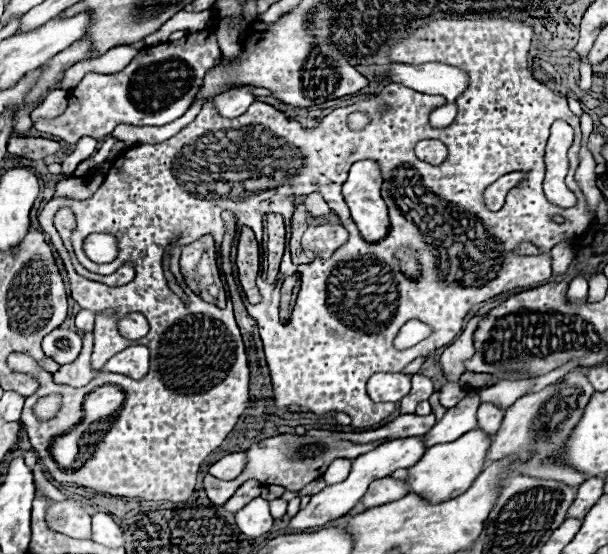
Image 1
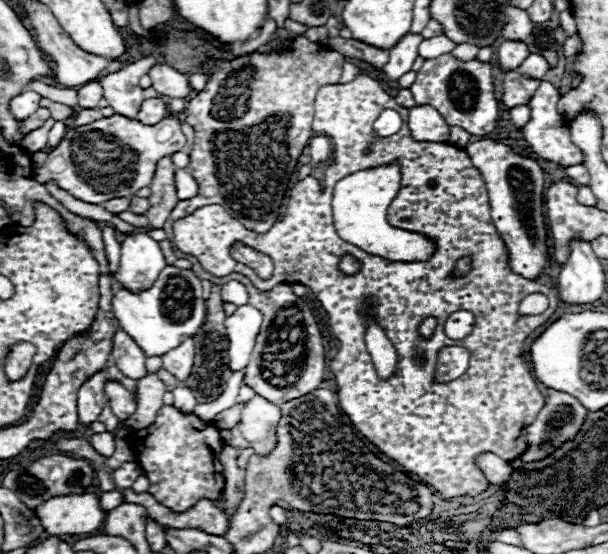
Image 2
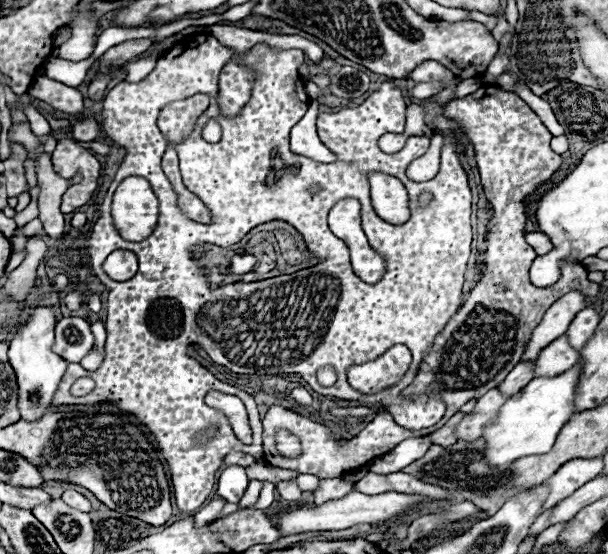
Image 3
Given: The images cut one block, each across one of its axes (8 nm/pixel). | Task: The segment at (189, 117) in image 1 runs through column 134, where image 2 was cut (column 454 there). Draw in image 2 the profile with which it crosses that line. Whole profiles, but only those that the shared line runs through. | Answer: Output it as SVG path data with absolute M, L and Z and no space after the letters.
M452 126L452 144L458 148L464 148L470 142L470 134L464 128Z

